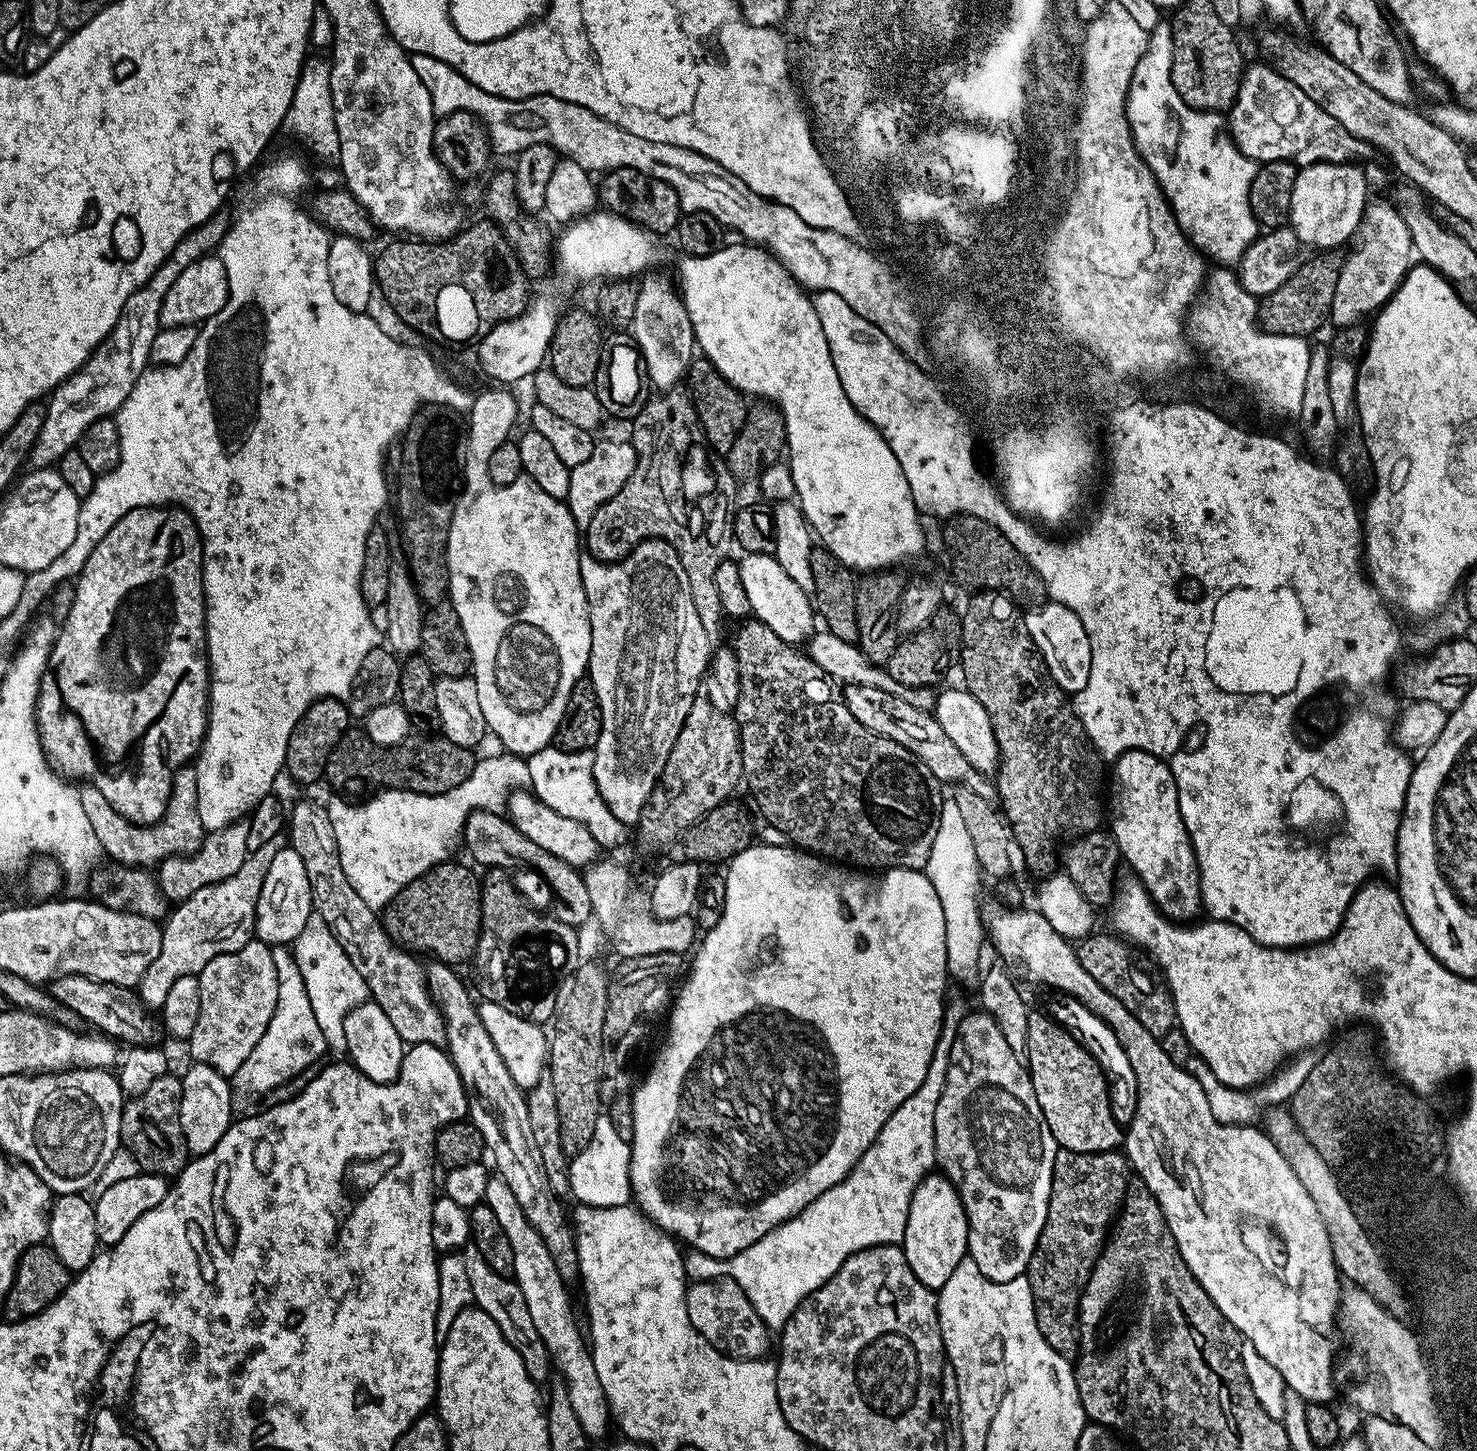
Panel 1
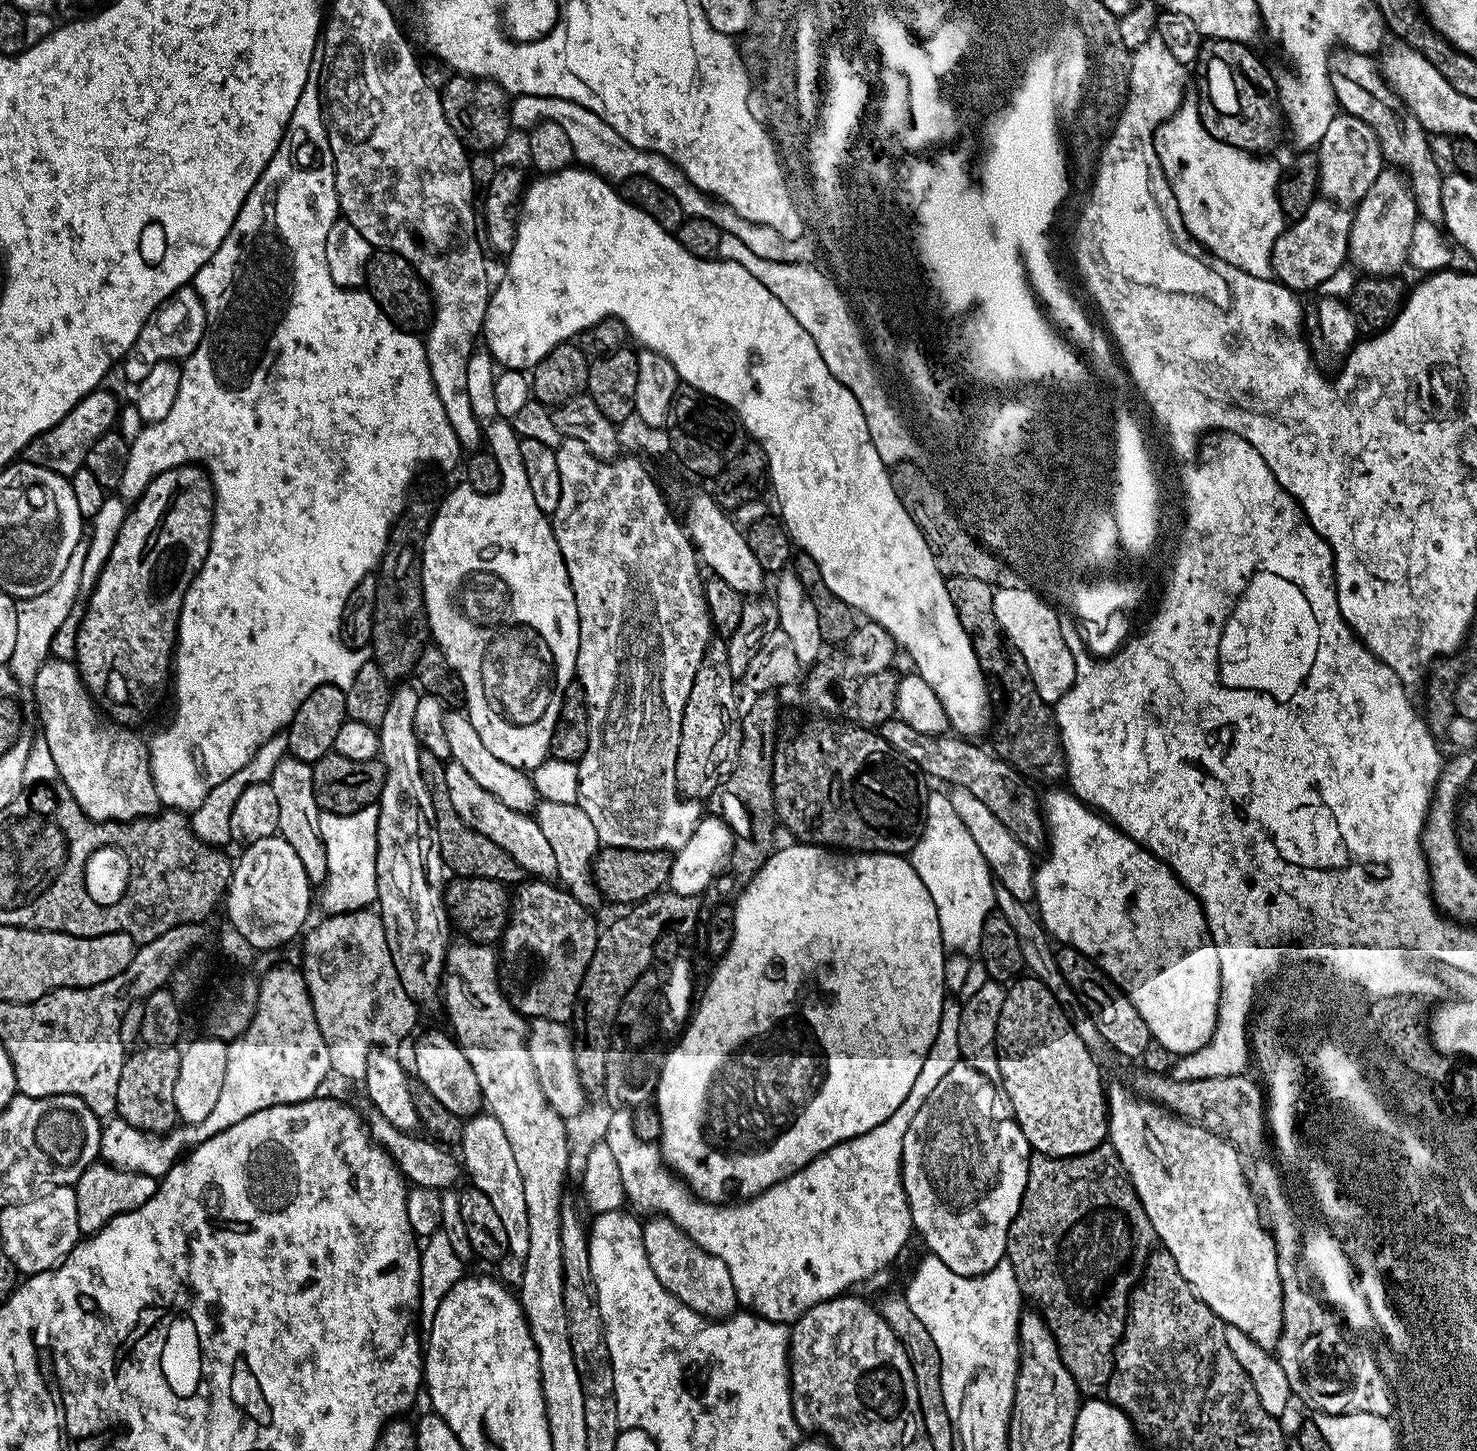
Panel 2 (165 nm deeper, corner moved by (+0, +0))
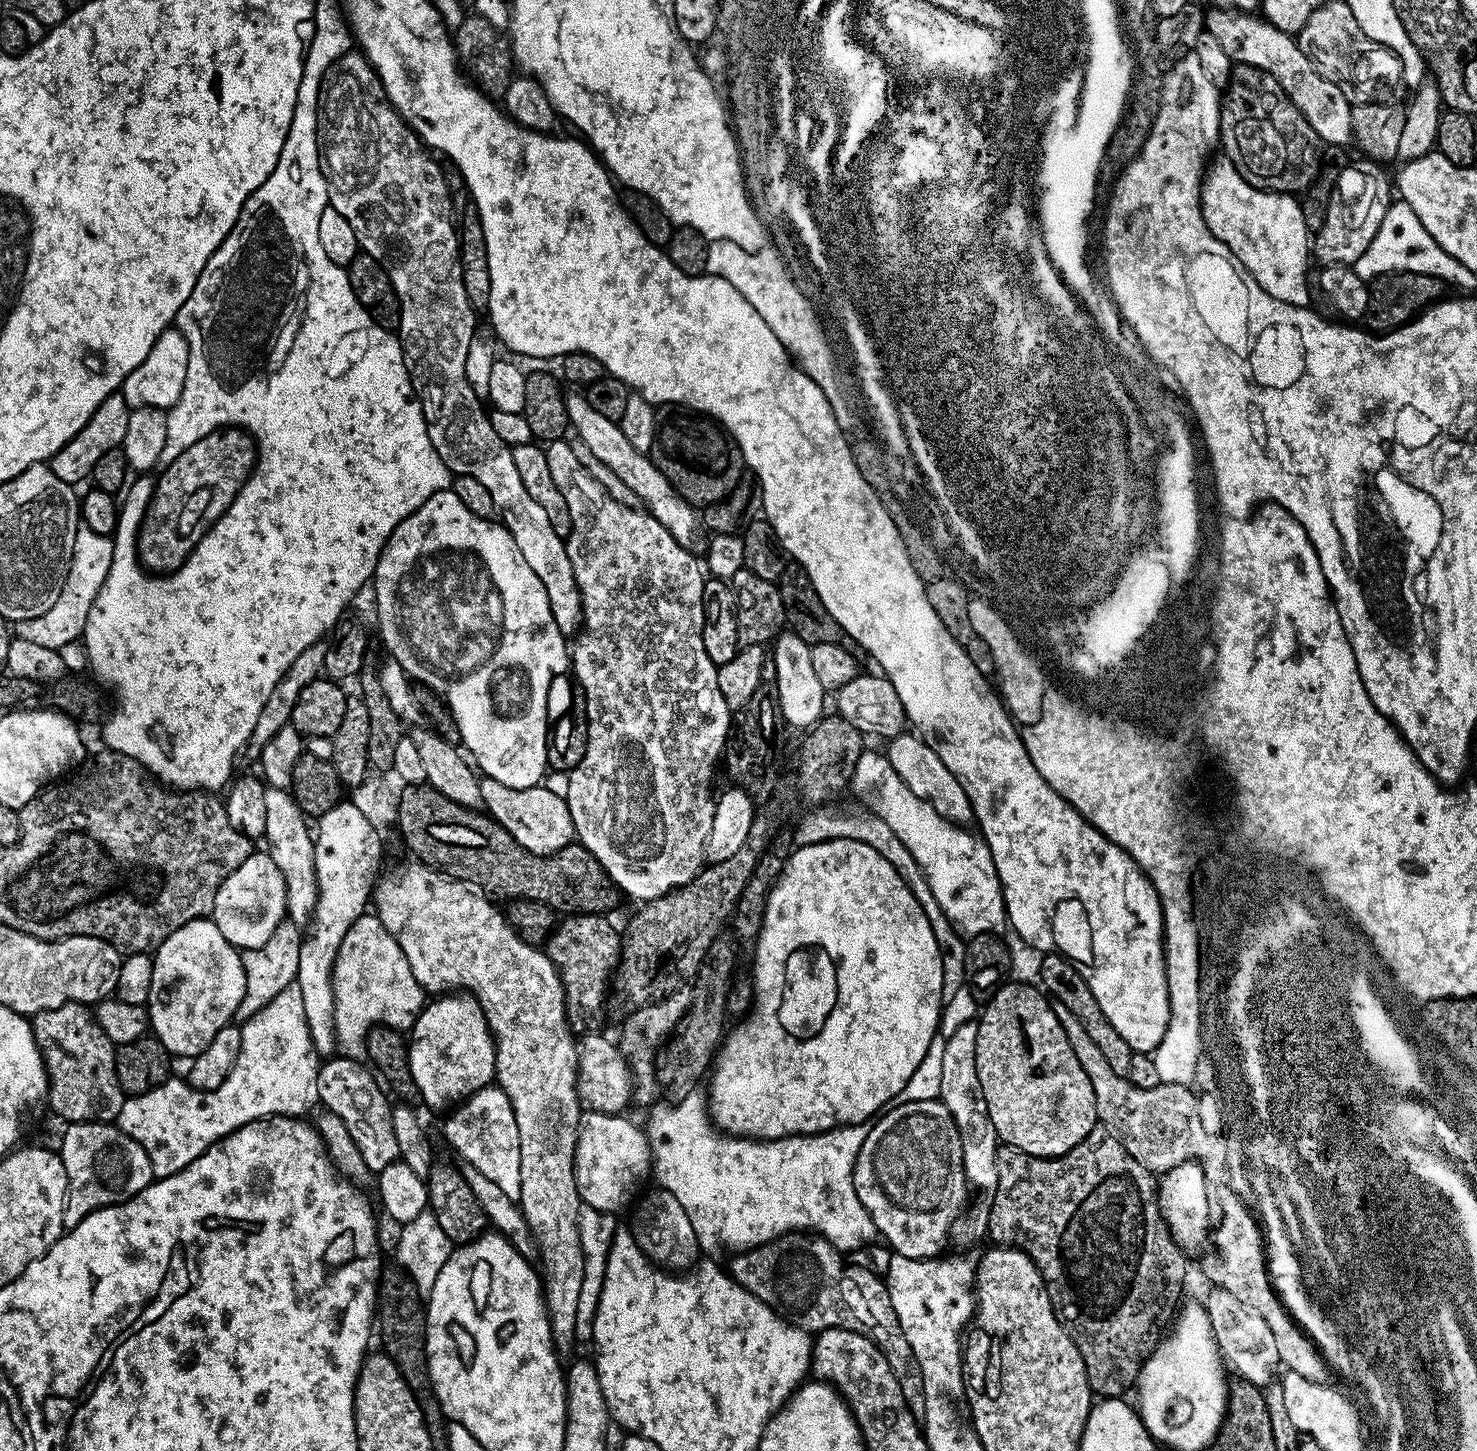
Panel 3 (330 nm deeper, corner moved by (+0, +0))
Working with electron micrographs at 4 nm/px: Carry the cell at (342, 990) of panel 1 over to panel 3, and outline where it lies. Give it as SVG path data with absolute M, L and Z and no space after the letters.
M375 914L359 916L354 926L346 930L346 938L342 938L342 946L338 946L338 958L334 962L332 989L337 1049L345 1057L359 1062L365 1059L364 1043L368 1041L370 1029L380 1024L397 1030L411 1029L426 1003L426 993L420 987L418 978L414 978L414 970L410 970L410 962L406 962L402 946L398 946L396 939L386 930L386 926L382 926L380 917Z

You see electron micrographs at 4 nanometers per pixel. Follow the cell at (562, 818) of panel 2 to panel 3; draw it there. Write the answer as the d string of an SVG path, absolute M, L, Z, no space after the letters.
M489 776L479 781L478 787L483 811L497 820L511 834L514 842L518 842L518 846L526 846L526 850L534 854L549 856L573 843L576 831L567 799L552 794L543 786L514 790L510 786L502 786L502 782L494 782L494 778Z

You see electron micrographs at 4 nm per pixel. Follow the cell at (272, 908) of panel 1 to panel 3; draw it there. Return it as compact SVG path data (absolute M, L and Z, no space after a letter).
M256 850L222 882L214 898L210 918L218 930L222 930L222 938L226 938L237 950L247 950L268 941L278 925L285 923L287 911L286 890L278 866L267 851Z

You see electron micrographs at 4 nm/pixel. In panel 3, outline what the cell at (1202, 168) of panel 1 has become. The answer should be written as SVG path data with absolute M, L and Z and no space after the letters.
M1223 154L1207 165L1204 183L1200 186L1200 209L1210 234L1232 251L1240 267L1256 279L1270 298L1307 308L1310 233L1303 220L1301 205L1295 195L1250 186L1250 182L1238 174L1234 162Z

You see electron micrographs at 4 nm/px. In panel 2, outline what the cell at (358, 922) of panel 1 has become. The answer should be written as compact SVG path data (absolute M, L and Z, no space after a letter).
M289 754L282 762L278 762L278 766L274 766L270 783L278 802L279 835L290 842L290 846L294 846L294 854L298 854L298 859L302 861L302 870L306 870L309 884L323 885L328 876L328 867L324 849L325 837L322 835L322 813L314 798L312 765L296 760Z

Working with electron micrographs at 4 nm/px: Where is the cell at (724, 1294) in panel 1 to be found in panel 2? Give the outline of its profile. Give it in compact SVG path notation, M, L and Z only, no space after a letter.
M663 1214L645 1219L642 1227L646 1254L650 1258L650 1270L658 1274L658 1282L662 1282L662 1286L666 1286L670 1294L674 1294L698 1315L717 1322L737 1311L734 1278L730 1278L730 1270L726 1270L726 1262L722 1262L722 1258L702 1250L702 1246L698 1246L694 1238L690 1238L682 1229L674 1226L674 1222L670 1222Z

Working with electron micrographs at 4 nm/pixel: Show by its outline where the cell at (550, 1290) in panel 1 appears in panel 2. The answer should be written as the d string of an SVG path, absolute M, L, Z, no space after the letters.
M490 1114L467 1117L464 1120L462 1138L458 1145L458 1156L462 1161L462 1168L466 1176L468 1174L472 1179L469 1180L471 1187L482 1190L482 1194L486 1194L486 1198L490 1198L490 1203L494 1205L494 1211L498 1213L506 1230L509 1253L513 1257L516 1255L516 1258L522 1258L526 1254L526 1250L530 1250L530 1222L526 1222L526 1194L522 1191L522 1174L518 1174L518 1162L510 1151L510 1141L502 1131L502 1125L498 1123L498 1118L494 1118Z

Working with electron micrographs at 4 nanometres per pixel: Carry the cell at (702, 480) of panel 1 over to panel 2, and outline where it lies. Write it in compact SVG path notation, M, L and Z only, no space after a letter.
M713 639L704 651L698 674L694 674L694 686L690 686L690 698L686 698L682 714L676 763L676 785L680 787L681 797L693 796L700 800L712 791L715 793L736 765L742 712L739 707L736 709L736 688L732 683L734 677L728 669L728 645L723 639Z

